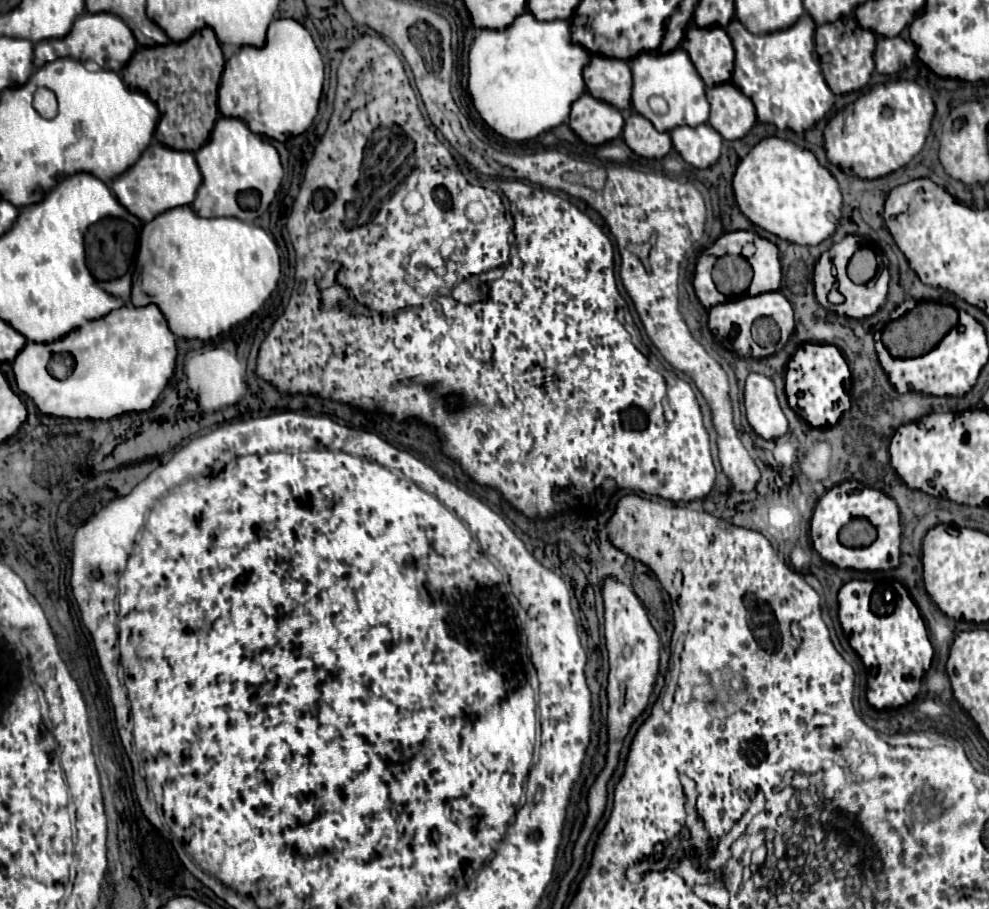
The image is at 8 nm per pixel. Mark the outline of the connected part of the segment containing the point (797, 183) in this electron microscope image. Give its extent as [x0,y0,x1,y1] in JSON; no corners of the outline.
[733,138,841,246]

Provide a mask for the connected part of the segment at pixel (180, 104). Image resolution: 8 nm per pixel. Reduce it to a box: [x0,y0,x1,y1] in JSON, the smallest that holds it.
[123,28,225,152]

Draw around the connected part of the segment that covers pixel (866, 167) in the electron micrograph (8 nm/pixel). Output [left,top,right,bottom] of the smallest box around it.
[825,80,935,180]

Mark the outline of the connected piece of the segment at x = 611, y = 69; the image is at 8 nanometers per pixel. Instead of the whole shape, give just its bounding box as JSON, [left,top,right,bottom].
[583,56,631,110]

